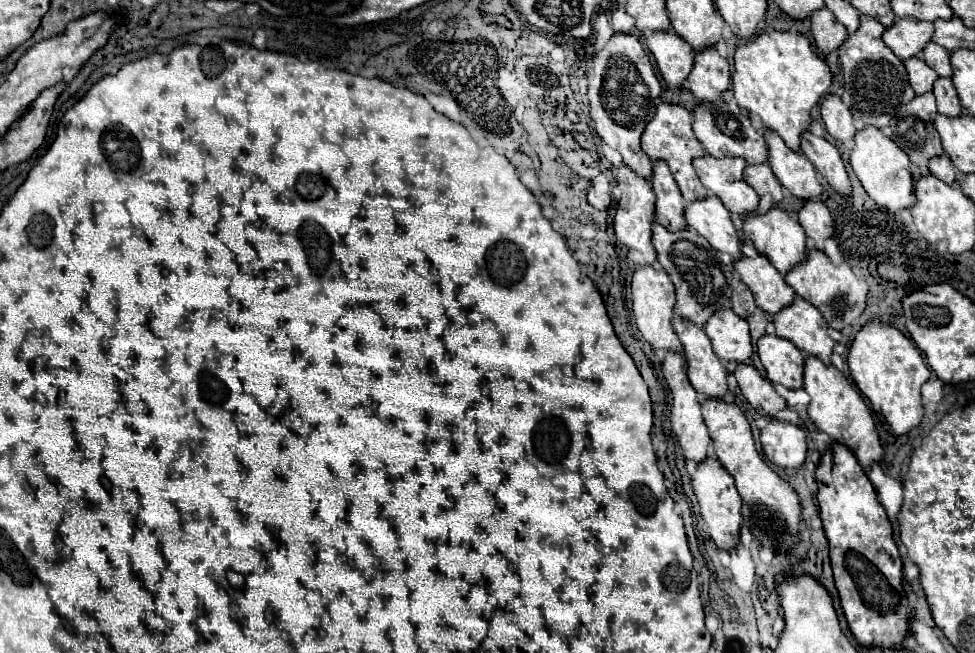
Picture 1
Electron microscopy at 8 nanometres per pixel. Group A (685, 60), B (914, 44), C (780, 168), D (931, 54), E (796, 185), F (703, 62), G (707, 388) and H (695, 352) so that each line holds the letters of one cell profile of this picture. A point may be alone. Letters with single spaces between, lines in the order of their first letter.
A
B
C E
D
F
G H

